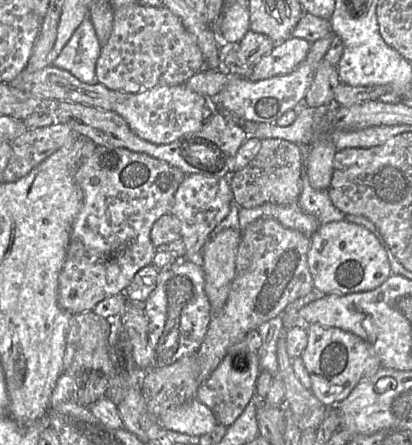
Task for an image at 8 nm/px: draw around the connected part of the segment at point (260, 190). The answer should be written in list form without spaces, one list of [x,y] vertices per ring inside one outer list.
[[[263,139],[255,157],[228,179],[233,201],[242,208],[255,208],[266,203],[298,202],[302,189],[301,170],[302,153],[298,145],[282,139]]]

